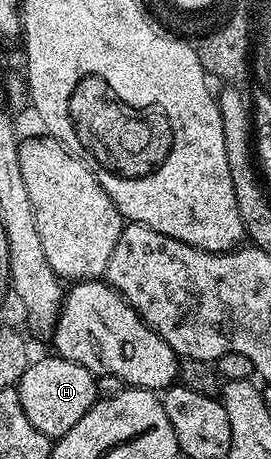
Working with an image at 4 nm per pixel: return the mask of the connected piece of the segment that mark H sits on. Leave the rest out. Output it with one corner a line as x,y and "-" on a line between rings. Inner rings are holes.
50,354
44,360
32,359
27,365
25,374
21,374
17,385
21,410
25,410
25,418
41,430
41,434
58,438
69,434
87,411
95,405
95,373
89,371
64,356

